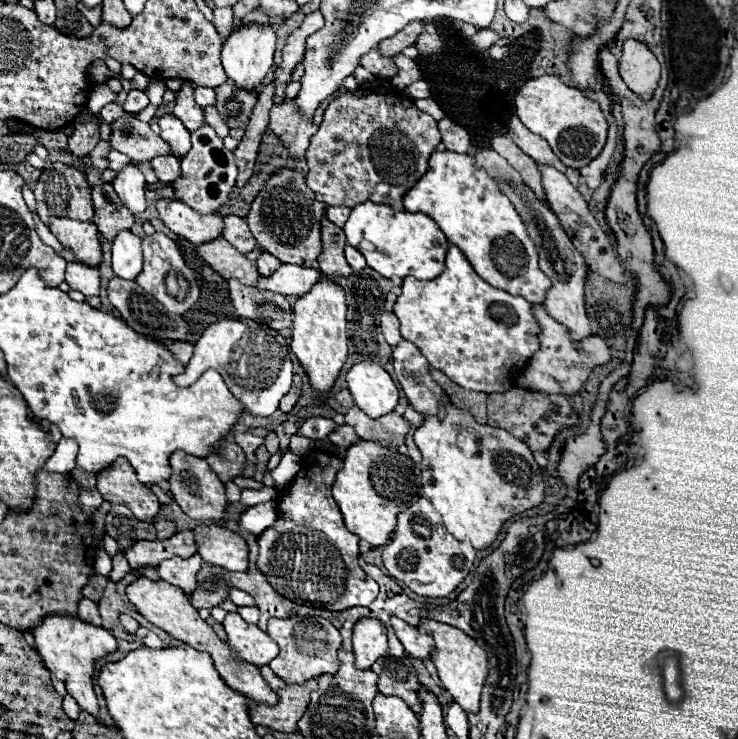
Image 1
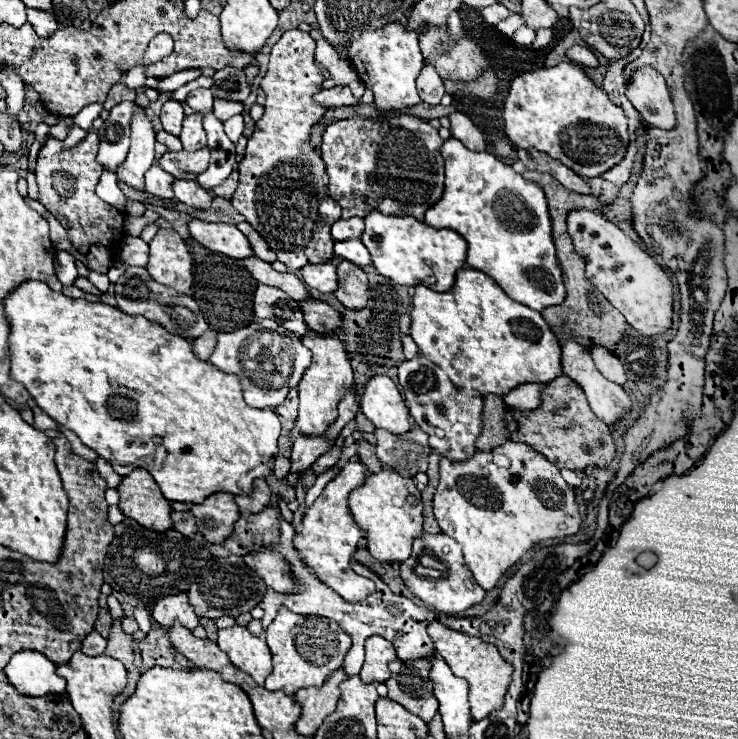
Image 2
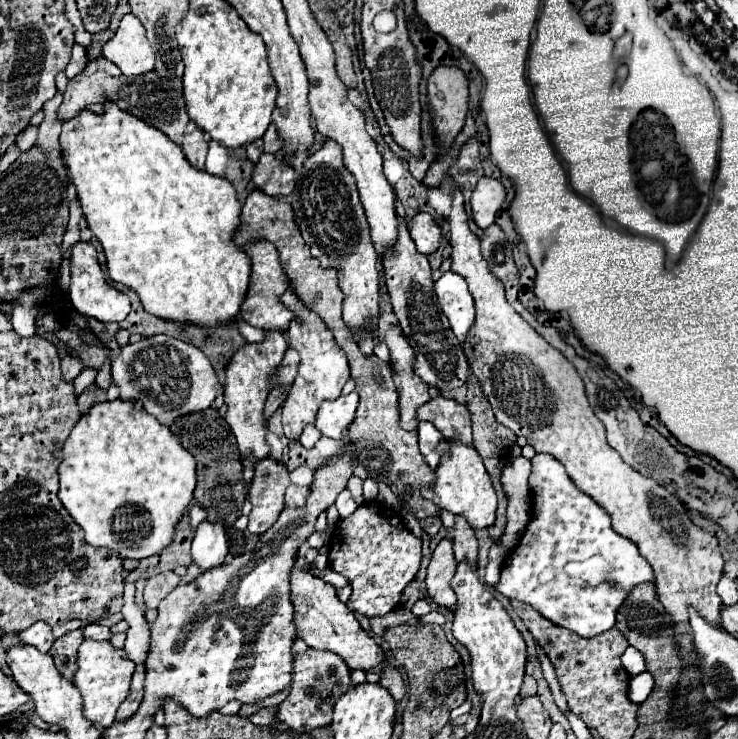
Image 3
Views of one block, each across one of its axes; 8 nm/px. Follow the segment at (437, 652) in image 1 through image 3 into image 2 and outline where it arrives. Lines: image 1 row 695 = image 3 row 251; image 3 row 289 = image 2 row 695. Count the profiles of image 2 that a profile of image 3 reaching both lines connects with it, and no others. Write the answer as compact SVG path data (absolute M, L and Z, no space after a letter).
M440 622L428 624L428 634L434 640L436 652L448 662L452 672L456 676L468 680L468 684L470 684L472 718L474 720L482 720L494 708L502 708L502 700L504 700L504 694L506 694L508 684L510 684L512 668L510 668L510 664L506 664L506 660L502 660L498 648L494 644L488 644L488 642L480 640L480 638L450 630L444 624L440 624Z

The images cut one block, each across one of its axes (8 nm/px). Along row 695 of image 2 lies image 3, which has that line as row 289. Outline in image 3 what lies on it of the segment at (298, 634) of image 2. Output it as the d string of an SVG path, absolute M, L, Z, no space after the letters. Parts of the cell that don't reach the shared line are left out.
M288 288L282 296L280 302L290 308L296 314L296 320L290 322L286 334L288 334L288 348L296 350L300 354L300 364L298 364L298 374L296 380L282 404L282 426L284 434L292 440L300 438L300 432L306 424L312 424L318 412L318 406L322 400L334 400L340 396L342 386L350 378L350 366L346 362L346 356L342 356L338 346L334 346L334 338L321 320L314 312L304 307L304 304L298 300L296 292Z

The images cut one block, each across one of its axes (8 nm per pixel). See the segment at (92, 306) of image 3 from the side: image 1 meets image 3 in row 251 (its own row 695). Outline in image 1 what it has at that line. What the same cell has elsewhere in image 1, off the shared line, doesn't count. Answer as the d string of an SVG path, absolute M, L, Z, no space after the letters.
M50 614L32 628L32 636L36 642L36 650L42 656L46 668L66 684L66 690L70 696L76 698L82 710L90 712L92 716L98 718L98 700L92 688L92 670L94 662L102 658L104 654L110 654L116 650L116 640L114 636L102 628L94 626L88 622L82 622L78 616L66 616L66 614Z

